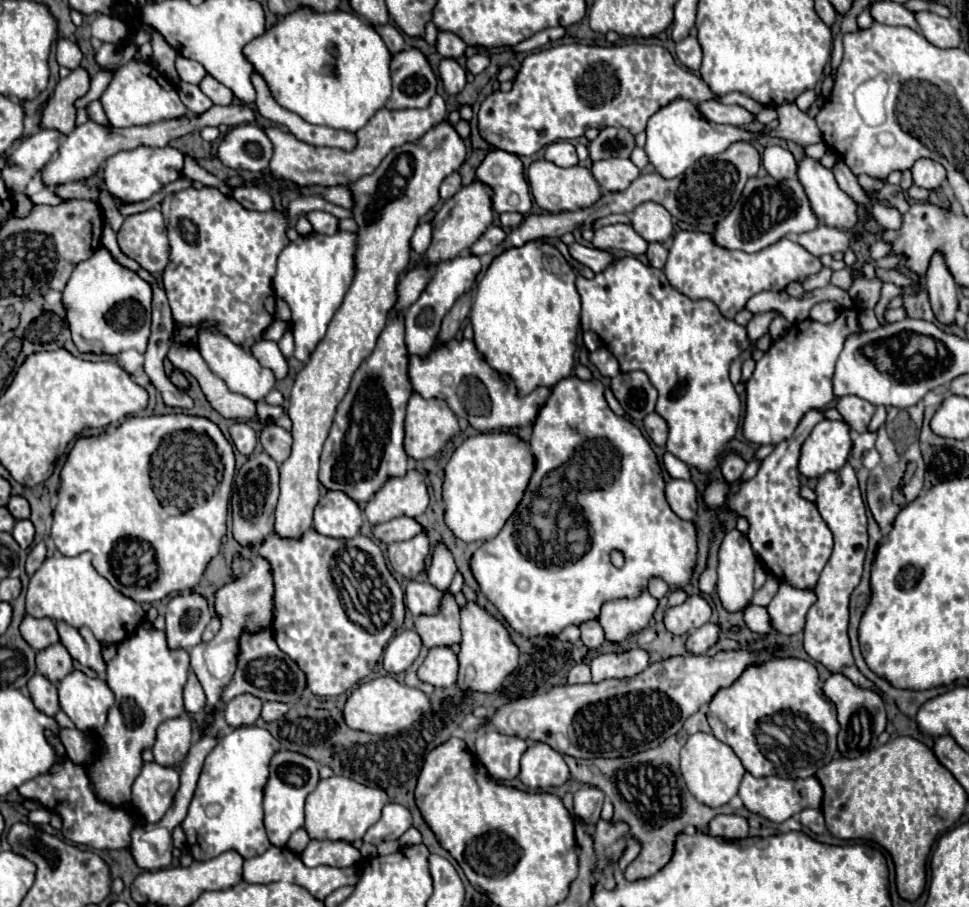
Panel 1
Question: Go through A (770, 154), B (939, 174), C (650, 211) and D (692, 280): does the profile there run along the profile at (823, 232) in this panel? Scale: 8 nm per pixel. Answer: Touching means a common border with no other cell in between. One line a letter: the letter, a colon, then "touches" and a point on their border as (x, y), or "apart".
A: apart
B: apart
C: apart
D: touches (805, 248)

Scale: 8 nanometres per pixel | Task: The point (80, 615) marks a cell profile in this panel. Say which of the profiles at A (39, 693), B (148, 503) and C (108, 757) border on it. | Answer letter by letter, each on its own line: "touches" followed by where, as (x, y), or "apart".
A: apart
B: touches (101, 574)
C: touches (132, 633)

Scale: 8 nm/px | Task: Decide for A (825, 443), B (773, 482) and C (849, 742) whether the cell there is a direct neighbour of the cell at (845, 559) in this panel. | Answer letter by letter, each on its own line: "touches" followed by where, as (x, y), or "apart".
A: touches (833, 471)
B: touches (832, 541)
C: touches (853, 681)

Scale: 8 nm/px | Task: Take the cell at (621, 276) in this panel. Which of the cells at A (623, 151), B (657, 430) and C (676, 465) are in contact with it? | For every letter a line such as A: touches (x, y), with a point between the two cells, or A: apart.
A: apart
B: touches (667, 425)
C: touches (678, 457)

